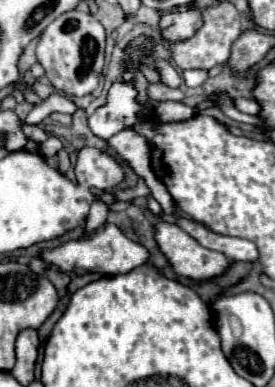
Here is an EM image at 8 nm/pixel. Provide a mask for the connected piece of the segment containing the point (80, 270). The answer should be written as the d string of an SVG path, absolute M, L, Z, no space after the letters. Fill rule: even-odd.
M106 224L98 234L94 234L92 238L80 238L80 240L70 240L54 250L44 250L40 254L40 258L46 264L56 266L62 272L74 272L74 274L90 274L90 272L98 272L98 274L126 274L132 272L134 268L142 266L148 262L150 252L138 244L132 242L130 238L126 238L114 224Z

